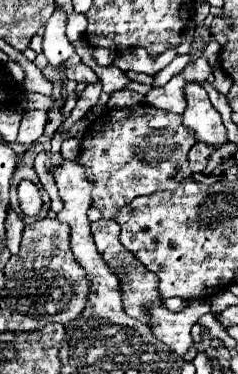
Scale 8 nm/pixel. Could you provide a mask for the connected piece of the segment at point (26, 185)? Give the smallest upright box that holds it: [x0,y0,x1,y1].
[17,181,43,217]

